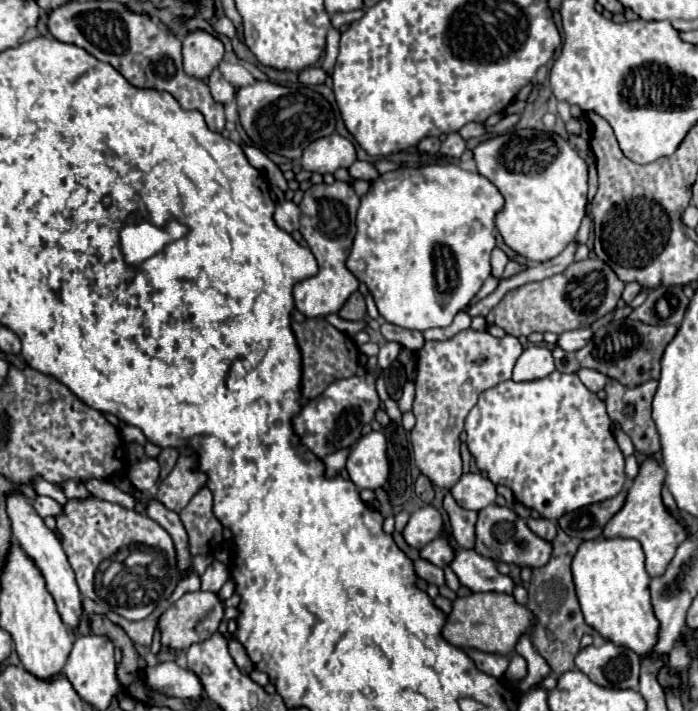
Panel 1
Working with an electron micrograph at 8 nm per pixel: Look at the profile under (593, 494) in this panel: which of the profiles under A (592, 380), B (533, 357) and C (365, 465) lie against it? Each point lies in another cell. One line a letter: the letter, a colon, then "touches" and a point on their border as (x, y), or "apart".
A: touches (583, 384)
B: touches (533, 379)
C: apart

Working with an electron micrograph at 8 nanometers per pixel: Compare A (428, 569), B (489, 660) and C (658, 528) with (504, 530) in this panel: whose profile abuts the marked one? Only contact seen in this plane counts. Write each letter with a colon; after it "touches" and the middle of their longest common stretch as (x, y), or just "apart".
A: apart
B: apart
C: apart

